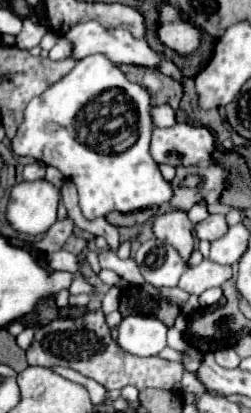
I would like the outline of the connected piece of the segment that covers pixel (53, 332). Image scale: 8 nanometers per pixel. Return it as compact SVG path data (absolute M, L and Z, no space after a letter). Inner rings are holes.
M88 310L80 318L58 318L52 320L46 326L38 326L34 332L34 340L30 348L26 350L26 358L30 366L44 366L52 368L56 364L68 366L96 382L100 382L104 388L114 390L114 388L124 388L126 384L136 386L138 390L144 388L160 388L160 390L172 390L176 382L180 382L184 368L186 370L196 370L198 362L186 360L186 366L180 362L170 362L160 356L148 356L140 358L134 354L124 352L118 342L110 336L110 328L106 324L104 312L98 310Z

